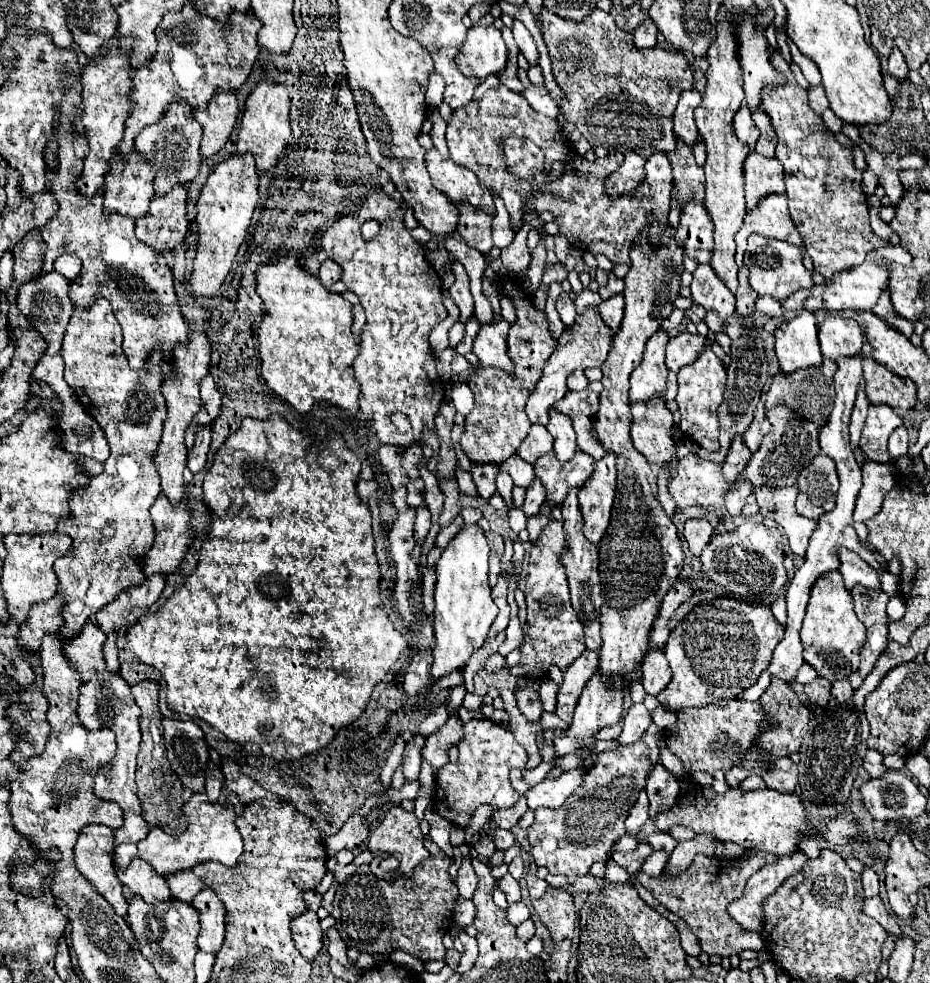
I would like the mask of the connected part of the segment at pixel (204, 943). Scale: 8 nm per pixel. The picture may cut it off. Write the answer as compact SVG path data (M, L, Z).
M202 889L194 899L194 907L200 911L200 935L198 947L206 953L218 953L224 941L224 917L226 909L224 903L218 899L214 889Z

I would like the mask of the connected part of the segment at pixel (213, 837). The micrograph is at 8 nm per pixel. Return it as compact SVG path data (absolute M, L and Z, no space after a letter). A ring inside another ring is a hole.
M194 793L192 799L184 807L184 815L190 817L188 829L182 835L166 835L164 831L152 829L144 841L138 843L124 843L118 845L114 851L114 863L118 867L128 867L134 857L142 857L144 861L152 863L152 867L164 877L166 873L178 873L182 869L190 869L206 859L220 861L228 867L234 867L238 857L242 855L242 835L236 827L236 813L230 801L226 805L210 803L206 793Z

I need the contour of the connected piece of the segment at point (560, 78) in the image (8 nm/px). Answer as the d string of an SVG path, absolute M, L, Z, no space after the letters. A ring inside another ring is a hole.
M542 9L542 35L544 35L544 41L548 45L548 51L550 51L550 59L552 59L552 69L554 69L554 77L560 85L560 89L564 91L564 99L560 101L560 115L568 121L572 121L580 133L584 135L584 139L592 145L592 147L604 147L608 151L620 151L620 153L638 153L642 157L648 157L652 155L654 151L674 151L676 147L676 135L672 131L672 115L674 115L674 107L678 103L678 97L684 89L692 89L692 65L688 63L688 59L684 59L684 53L682 51L676 51L676 49L660 49L660 47L652 47L652 49L636 49L634 47L634 39L632 39L632 33L626 33L622 29L616 27L614 19L610 13L604 13L600 9L594 9L586 23L570 23L566 19L560 19L558 15Z

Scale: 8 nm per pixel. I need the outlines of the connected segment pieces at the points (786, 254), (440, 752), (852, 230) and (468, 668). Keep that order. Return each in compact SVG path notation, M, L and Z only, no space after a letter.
M756 233L748 237L748 245L754 255L746 255L744 265L750 269L750 285L758 295L770 295L776 301L784 301L798 289L808 289L814 285L812 273L802 265L802 251L798 247L790 247L790 243L766 239Z
M456 711L438 731L428 735L426 745L422 749L422 757L432 763L434 771L438 771L442 765L448 763L448 749L452 745L458 745L462 739L464 739L464 733L458 721L458 711Z
M768 45L768 51L772 67L786 77L786 83L762 87L760 109L772 119L778 135L776 159L784 167L790 217L802 235L814 269L828 279L834 273L850 269L852 263L862 263L870 251L888 243L872 233L866 195L860 187L862 173L854 167L852 149L840 145L822 117L810 109L808 91L796 83L784 57L772 45Z
M498 633L492 641L486 641L480 649L475 650L472 654L464 667L463 677L466 692L471 693L474 691L474 676L479 670L483 669L486 659L498 651L498 647L502 645L502 641L504 641L504 633Z

